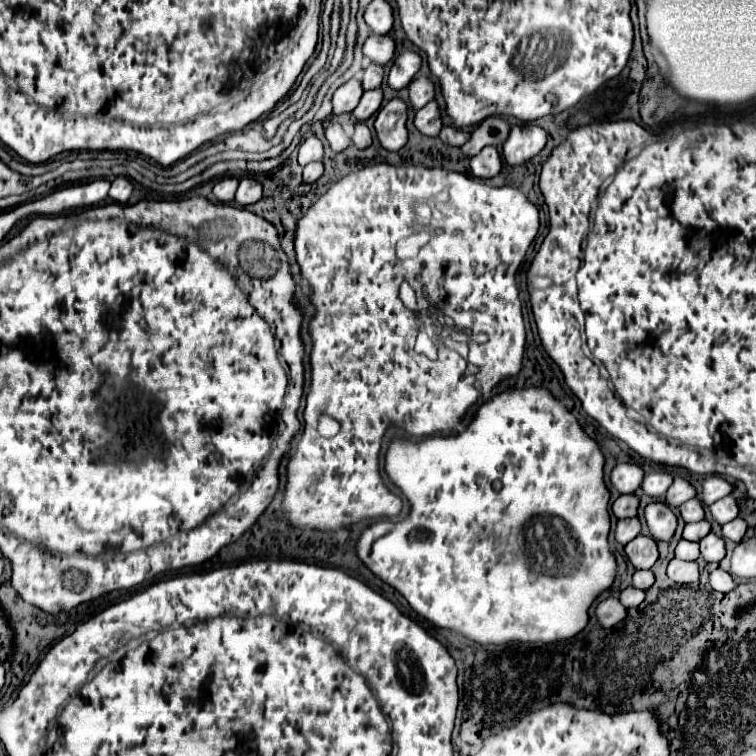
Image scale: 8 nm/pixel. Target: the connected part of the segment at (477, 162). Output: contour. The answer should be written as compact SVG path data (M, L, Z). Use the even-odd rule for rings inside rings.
M485 146L479 154L475 154L469 160L471 172L475 178L491 178L497 176L501 170L501 160L499 160L499 152L495 146Z

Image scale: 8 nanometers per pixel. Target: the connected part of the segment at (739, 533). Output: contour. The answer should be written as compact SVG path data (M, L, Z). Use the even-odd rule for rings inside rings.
M735 518L735 520L731 520L731 522L727 522L727 524L723 526L723 538L729 538L729 540L733 540L733 542L741 542L743 536L745 536L745 530L747 530L745 520Z

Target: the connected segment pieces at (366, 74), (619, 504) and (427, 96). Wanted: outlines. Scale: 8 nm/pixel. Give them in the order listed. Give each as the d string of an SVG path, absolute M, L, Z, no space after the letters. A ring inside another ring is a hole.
M369 64L369 66L363 70L361 86L363 86L363 90L373 90L373 88L379 88L379 86L381 86L381 80L383 80L383 66L379 66L379 64Z
M627 494L627 496L619 496L611 510L617 518L633 518L637 514L637 506L639 506L639 498L633 496L633 494Z
M417 78L409 84L409 104L413 110L423 108L427 102L431 102L435 96L435 88L433 82L429 78Z

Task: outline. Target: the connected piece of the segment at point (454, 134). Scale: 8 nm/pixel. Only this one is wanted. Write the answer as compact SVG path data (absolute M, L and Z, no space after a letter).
M445 126L441 132L439 132L439 140L449 144L449 146L461 146L469 140L469 132L463 132L463 130L457 130L457 128L451 128L451 126Z

